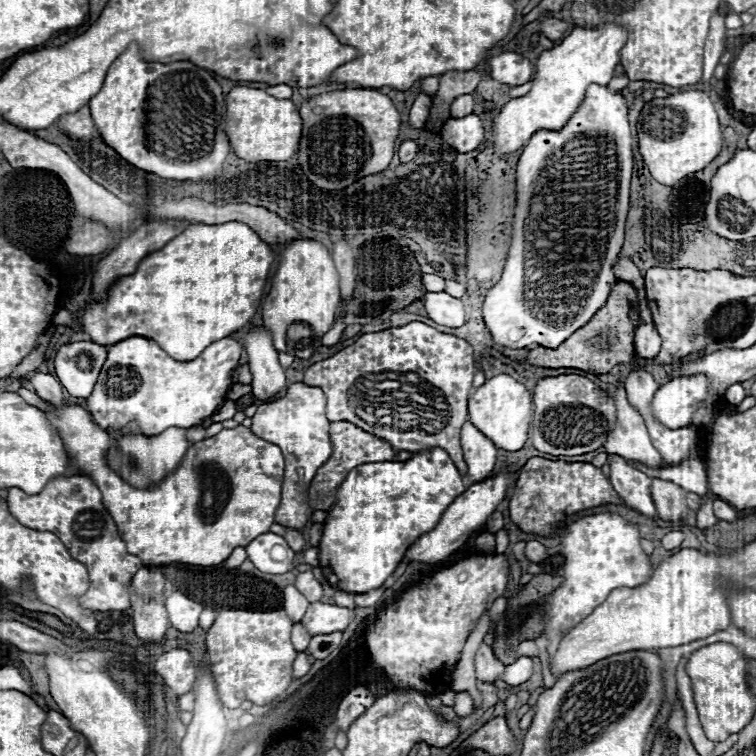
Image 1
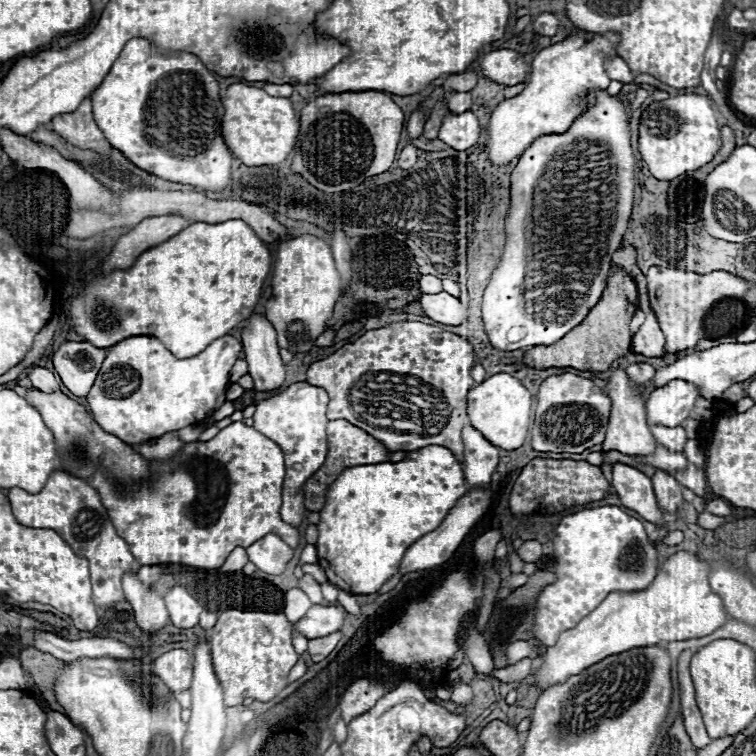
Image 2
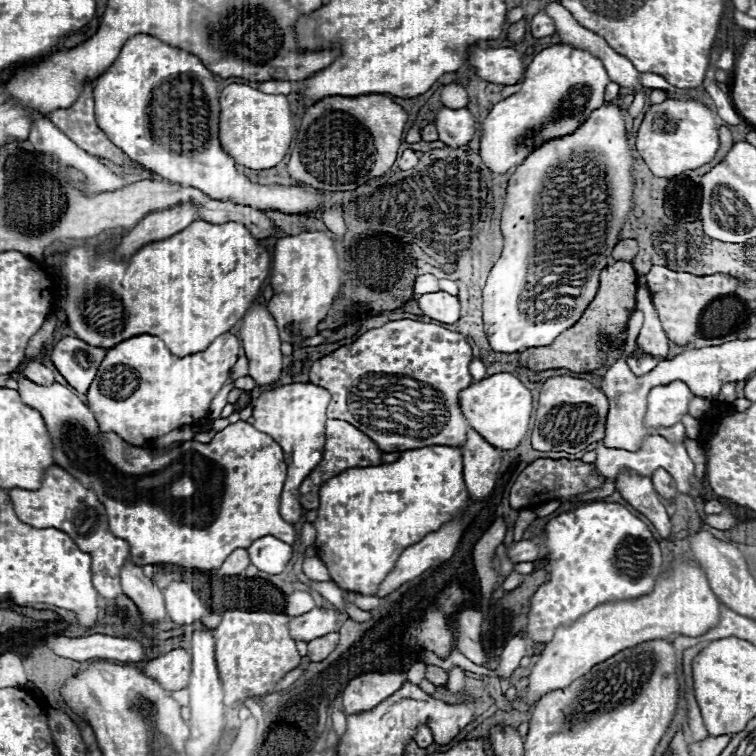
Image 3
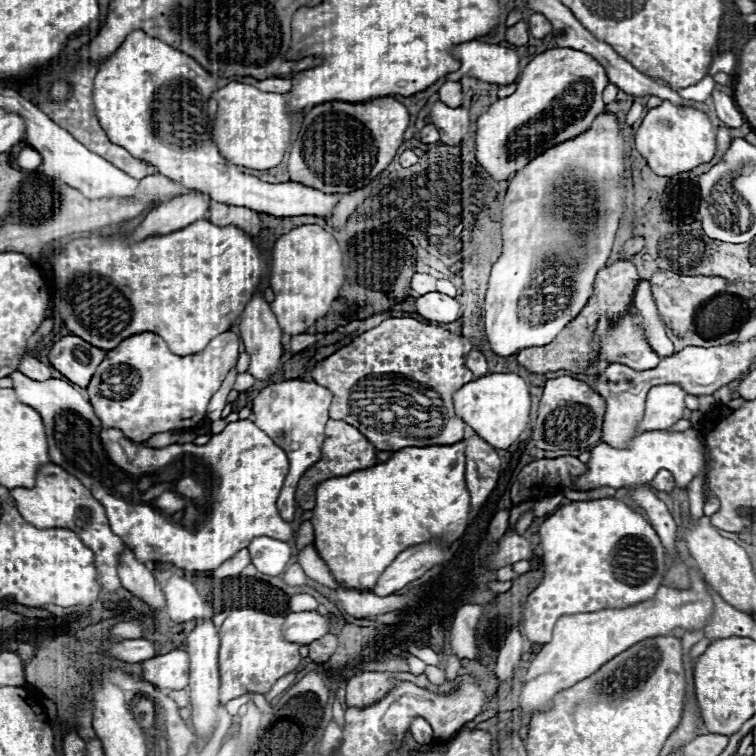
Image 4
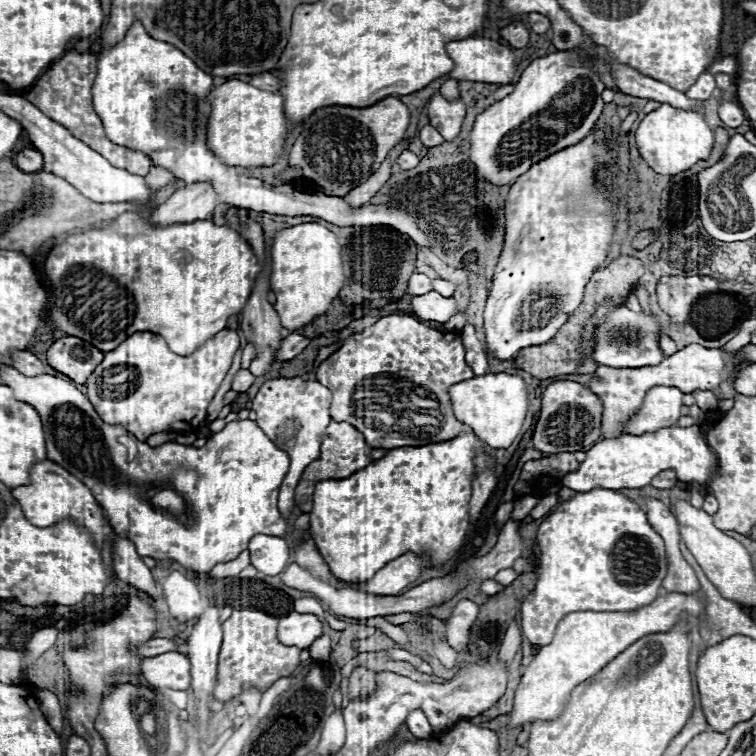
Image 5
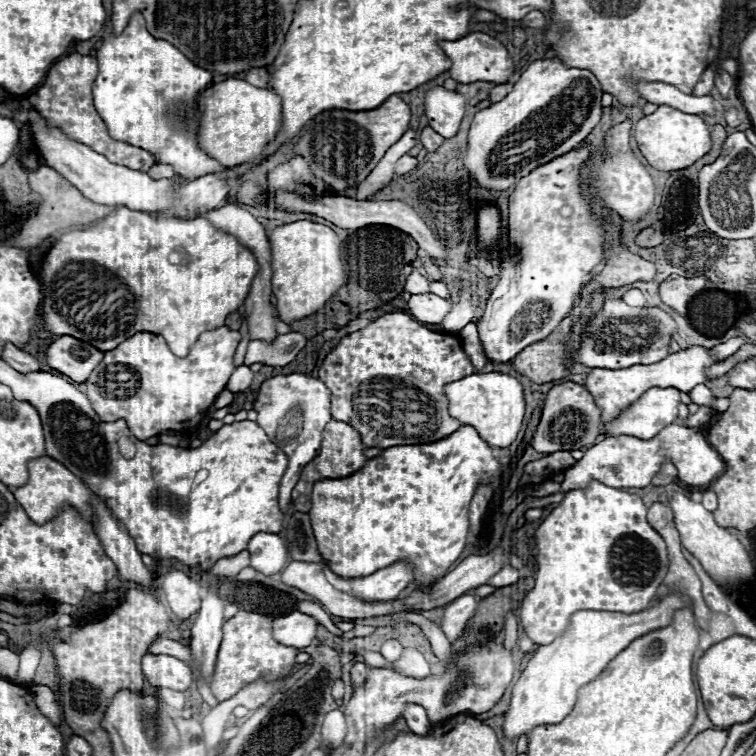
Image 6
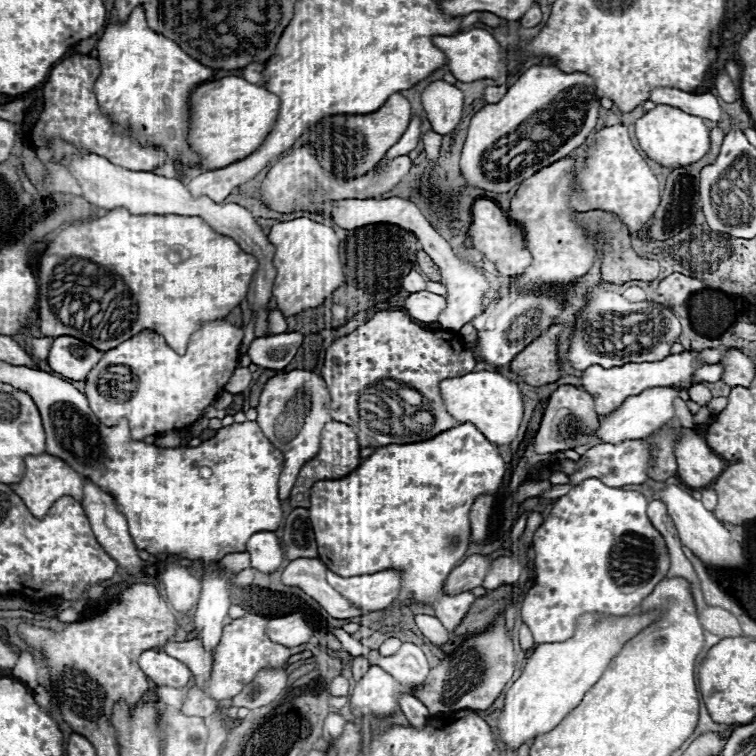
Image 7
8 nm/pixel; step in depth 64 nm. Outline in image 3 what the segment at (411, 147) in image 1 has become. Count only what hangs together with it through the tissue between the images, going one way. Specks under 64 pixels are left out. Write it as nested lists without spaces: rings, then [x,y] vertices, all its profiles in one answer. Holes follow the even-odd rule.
[[[404,150],[402,156],[398,158],[398,166],[400,166],[402,170],[410,170],[410,168],[414,168],[414,164],[418,164],[416,152],[414,152],[414,150]]]

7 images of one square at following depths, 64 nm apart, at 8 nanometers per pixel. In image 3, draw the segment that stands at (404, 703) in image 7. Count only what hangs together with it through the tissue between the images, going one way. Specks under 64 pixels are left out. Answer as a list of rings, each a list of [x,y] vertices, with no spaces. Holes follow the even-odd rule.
[[[418,726],[414,740],[416,740],[416,744],[418,744],[420,748],[428,748],[428,746],[432,744],[432,734],[430,734],[430,730],[428,730],[426,726]]]

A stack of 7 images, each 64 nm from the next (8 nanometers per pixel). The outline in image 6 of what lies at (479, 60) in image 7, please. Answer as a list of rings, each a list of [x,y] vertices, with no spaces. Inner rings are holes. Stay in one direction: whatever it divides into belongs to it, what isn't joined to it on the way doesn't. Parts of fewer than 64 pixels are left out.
[[[472,32],[464,38],[458,38],[458,40],[440,42],[440,46],[446,52],[446,56],[452,60],[452,68],[448,70],[450,78],[454,78],[460,84],[470,84],[470,82],[478,82],[478,80],[504,84],[506,80],[510,80],[510,76],[514,72],[514,62],[510,58],[506,46],[488,34]]]

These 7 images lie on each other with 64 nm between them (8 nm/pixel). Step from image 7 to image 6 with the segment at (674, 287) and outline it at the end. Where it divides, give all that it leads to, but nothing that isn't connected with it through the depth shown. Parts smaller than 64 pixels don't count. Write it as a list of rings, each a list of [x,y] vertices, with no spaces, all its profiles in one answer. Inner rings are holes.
[[[668,276],[660,284],[660,298],[666,306],[670,306],[674,312],[684,316],[688,312],[688,302],[702,290],[710,290],[712,282],[708,278],[684,278],[684,276]]]

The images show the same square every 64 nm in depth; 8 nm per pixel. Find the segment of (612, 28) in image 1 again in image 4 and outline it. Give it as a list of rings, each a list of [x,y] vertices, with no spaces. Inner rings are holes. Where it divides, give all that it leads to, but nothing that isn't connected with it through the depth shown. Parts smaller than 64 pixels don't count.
[[[552,48],[542,54],[538,54],[520,74],[518,88],[514,94],[496,100],[488,112],[484,112],[476,122],[476,160],[494,176],[496,180],[508,180],[514,176],[514,172],[522,170],[526,162],[530,162],[538,152],[544,152],[546,148],[552,148],[554,144],[560,144],[562,140],[570,140],[578,134],[582,134],[598,116],[598,112],[604,110],[602,90],[608,84],[606,70],[598,60],[594,60],[590,54],[584,54],[580,50],[572,48]]]

